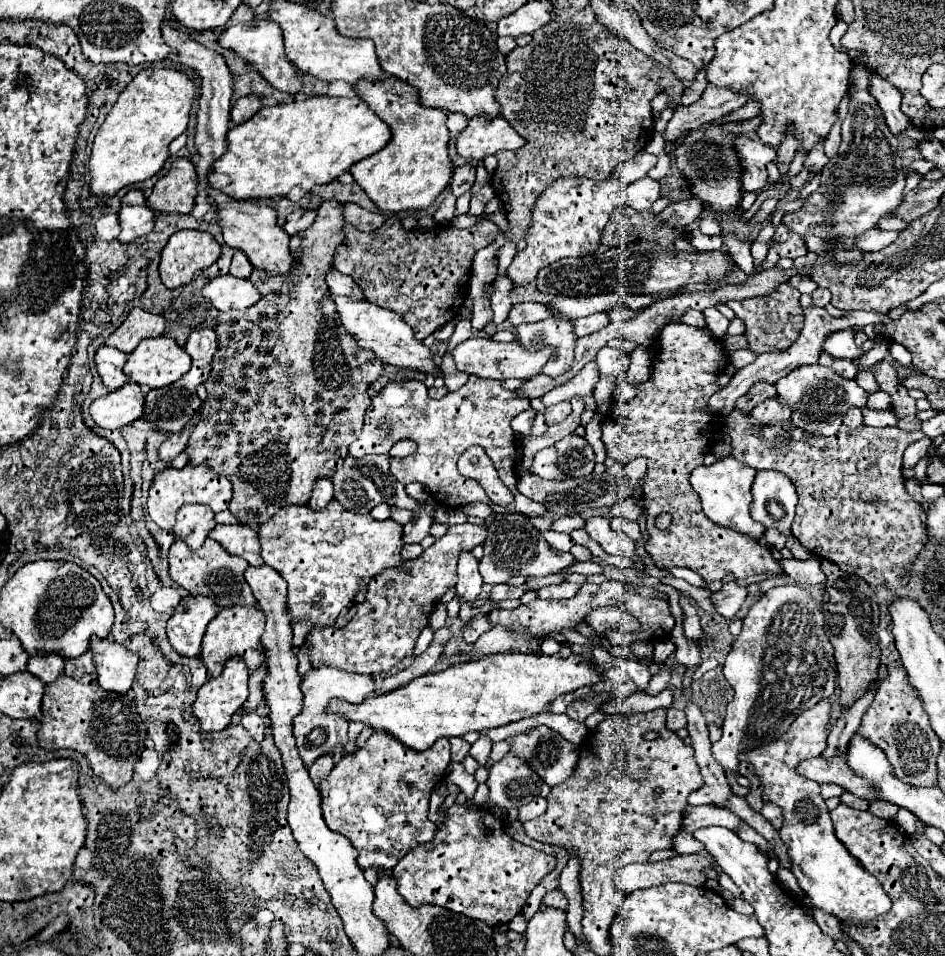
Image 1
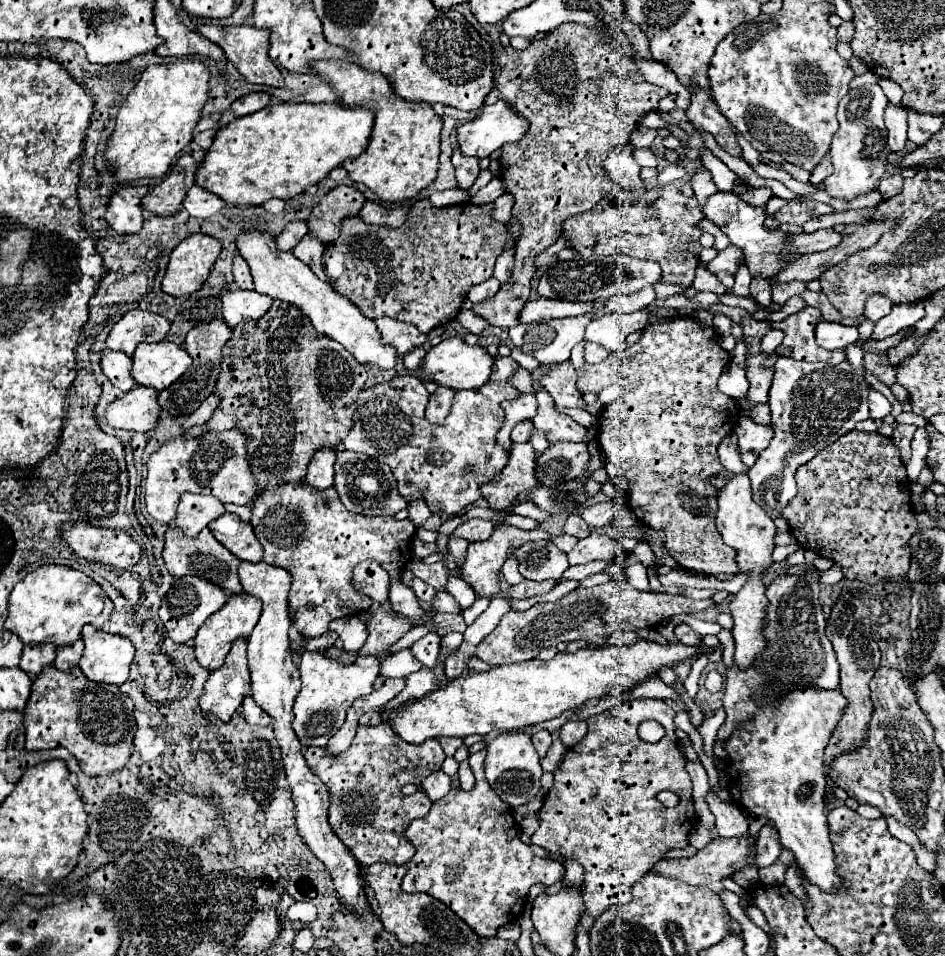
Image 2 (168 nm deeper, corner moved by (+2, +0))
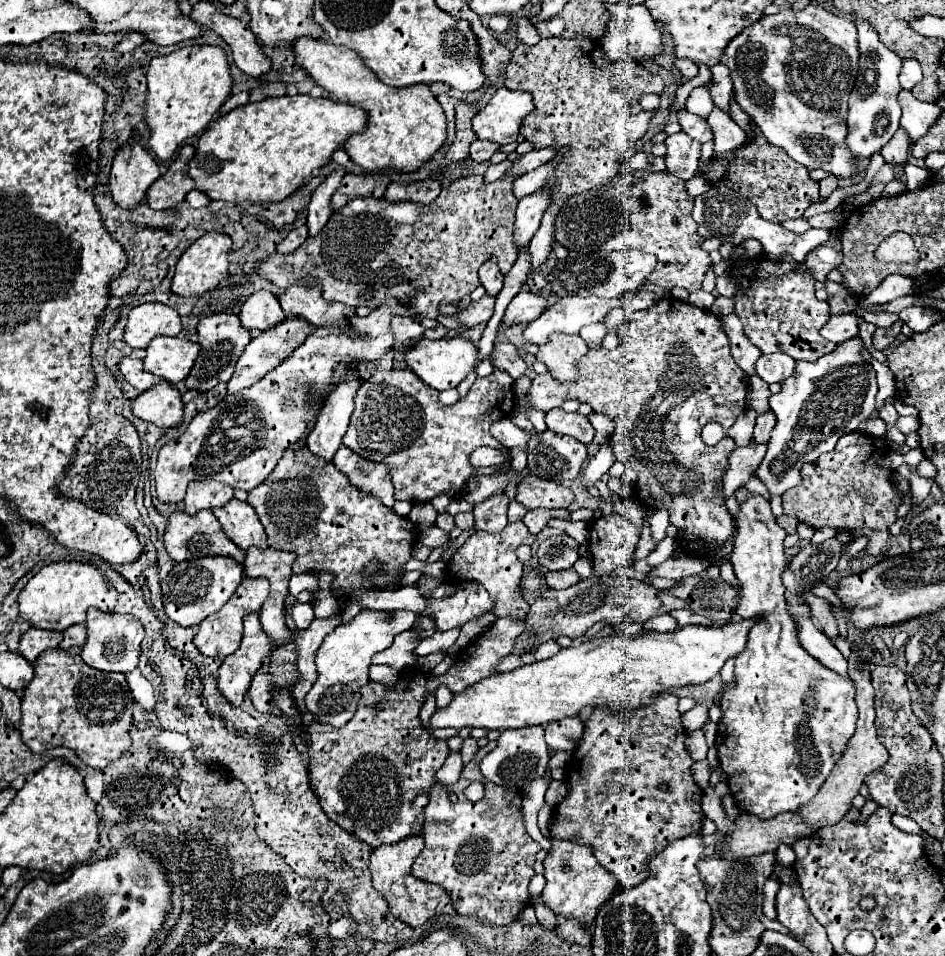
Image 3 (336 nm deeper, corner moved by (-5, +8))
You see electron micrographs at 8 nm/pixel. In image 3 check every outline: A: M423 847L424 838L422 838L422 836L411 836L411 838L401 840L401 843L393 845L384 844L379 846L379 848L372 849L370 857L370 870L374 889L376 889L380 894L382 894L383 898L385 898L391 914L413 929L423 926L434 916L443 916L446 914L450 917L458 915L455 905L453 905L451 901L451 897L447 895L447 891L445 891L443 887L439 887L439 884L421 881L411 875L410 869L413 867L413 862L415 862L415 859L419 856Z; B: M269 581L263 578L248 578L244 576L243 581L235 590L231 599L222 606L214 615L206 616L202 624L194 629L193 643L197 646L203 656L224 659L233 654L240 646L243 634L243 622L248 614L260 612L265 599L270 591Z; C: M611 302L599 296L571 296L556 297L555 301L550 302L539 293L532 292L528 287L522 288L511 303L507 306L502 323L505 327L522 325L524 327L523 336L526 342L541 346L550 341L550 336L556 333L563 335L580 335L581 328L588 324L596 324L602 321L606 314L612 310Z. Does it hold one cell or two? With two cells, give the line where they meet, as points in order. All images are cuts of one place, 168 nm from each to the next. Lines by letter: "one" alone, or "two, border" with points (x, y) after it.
A: one
B: one
C: two, border (552, 302), (535, 319), (523, 326)

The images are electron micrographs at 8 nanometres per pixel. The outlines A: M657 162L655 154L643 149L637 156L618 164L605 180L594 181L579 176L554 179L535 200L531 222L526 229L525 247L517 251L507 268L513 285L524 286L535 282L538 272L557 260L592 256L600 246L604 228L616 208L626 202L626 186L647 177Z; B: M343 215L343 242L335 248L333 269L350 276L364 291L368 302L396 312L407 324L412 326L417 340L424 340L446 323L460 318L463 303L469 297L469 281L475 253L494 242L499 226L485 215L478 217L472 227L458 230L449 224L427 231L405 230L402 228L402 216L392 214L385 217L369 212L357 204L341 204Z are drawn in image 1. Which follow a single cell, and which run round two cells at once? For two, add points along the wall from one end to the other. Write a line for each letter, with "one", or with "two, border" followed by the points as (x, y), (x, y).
A: one
B: two, border (387, 217), (373, 231), (364, 231), (348, 221), (345, 222)

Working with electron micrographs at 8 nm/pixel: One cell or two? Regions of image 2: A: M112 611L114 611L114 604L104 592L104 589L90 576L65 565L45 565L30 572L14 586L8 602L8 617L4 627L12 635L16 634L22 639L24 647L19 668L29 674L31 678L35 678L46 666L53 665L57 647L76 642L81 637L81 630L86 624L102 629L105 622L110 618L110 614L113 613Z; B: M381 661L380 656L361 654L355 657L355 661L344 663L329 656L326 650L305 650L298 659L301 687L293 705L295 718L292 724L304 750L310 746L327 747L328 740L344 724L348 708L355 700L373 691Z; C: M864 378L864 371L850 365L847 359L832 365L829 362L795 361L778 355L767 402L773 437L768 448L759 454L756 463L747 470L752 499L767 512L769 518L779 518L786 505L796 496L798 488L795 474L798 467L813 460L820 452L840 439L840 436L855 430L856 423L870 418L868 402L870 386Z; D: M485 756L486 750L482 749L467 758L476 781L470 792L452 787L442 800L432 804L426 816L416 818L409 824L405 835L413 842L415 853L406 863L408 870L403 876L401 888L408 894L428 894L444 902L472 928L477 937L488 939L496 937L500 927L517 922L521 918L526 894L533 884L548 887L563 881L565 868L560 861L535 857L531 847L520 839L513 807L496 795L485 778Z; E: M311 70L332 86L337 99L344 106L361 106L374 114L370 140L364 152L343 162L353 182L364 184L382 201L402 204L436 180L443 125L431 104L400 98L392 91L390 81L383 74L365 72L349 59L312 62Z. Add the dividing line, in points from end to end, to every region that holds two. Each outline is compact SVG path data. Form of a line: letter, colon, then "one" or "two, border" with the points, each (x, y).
A: two, border (24, 645), (51, 642), (57, 646)
B: one
C: one
D: one
E: one

